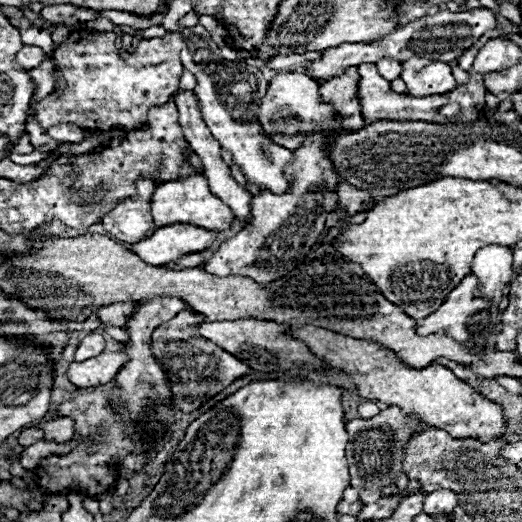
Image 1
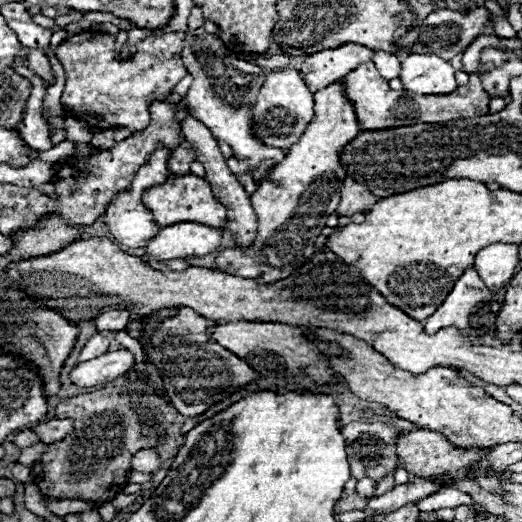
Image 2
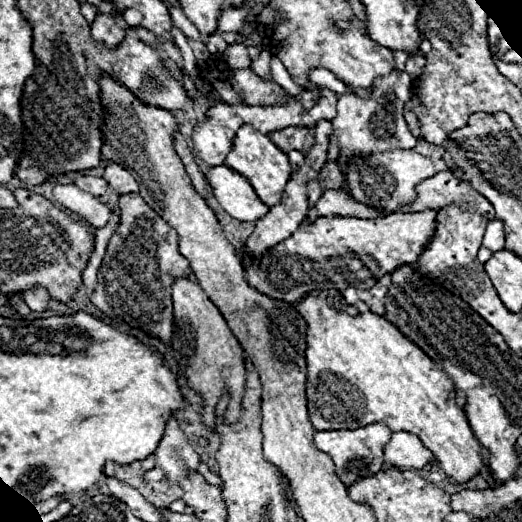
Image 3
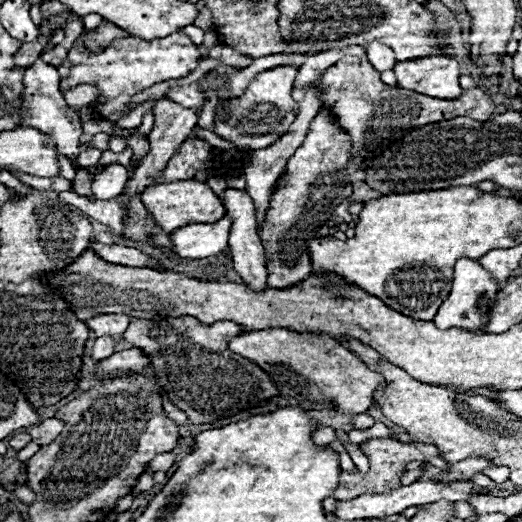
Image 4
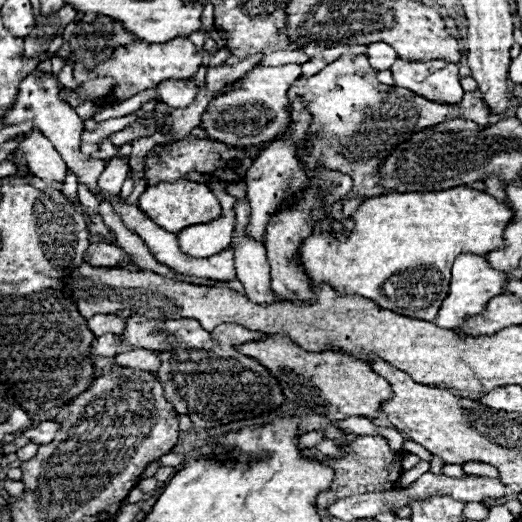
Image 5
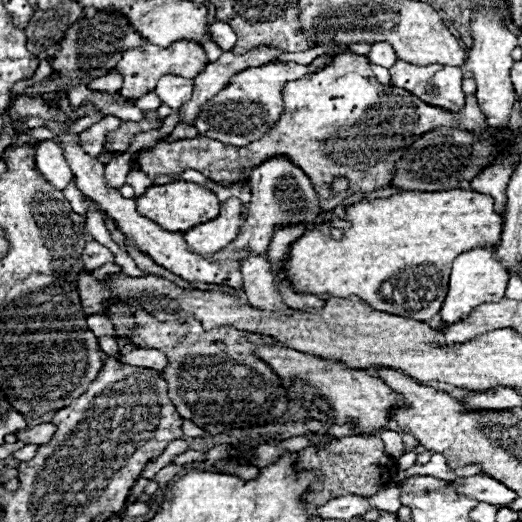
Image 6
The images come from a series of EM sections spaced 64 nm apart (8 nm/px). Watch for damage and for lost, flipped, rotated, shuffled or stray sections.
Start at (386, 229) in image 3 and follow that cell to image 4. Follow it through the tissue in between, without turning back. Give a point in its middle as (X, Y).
(314, 183)

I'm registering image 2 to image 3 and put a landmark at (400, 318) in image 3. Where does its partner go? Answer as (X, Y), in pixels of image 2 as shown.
(391, 186)

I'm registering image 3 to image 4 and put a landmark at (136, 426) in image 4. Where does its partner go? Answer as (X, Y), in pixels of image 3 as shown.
(54, 263)

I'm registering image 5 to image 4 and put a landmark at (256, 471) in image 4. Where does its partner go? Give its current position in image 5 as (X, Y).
(256, 471)

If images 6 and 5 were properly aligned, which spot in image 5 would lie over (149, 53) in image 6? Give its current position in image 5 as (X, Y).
(149, 53)

